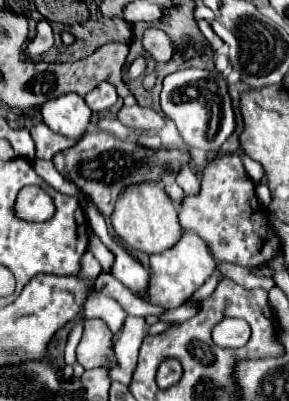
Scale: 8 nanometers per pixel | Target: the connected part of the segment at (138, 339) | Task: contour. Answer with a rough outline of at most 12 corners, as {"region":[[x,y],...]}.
{"region":[[127,317],[115,343],[119,367],[109,371],[129,383],[145,339],[145,321]]}

